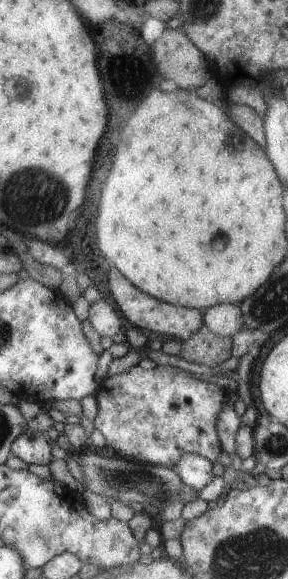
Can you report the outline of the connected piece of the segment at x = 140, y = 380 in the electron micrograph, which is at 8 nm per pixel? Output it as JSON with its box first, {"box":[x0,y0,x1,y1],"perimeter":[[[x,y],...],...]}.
{"box":[92,365,229,468],"perimeter":[[[140,365],[105,378],[95,391],[98,412],[92,420],[106,439],[107,451],[122,458],[174,468],[185,452],[201,454],[215,463],[221,455],[217,417],[229,392],[172,366],[146,370]]]}

